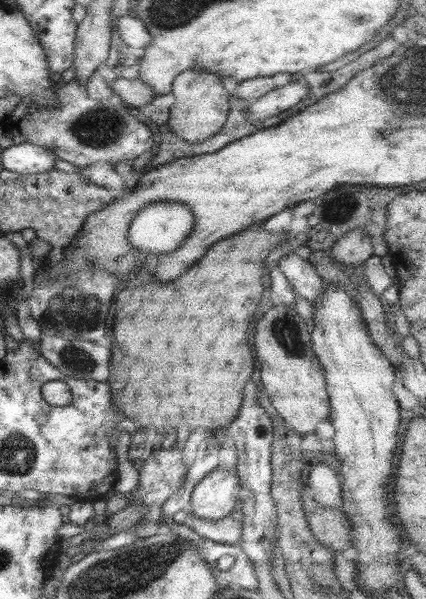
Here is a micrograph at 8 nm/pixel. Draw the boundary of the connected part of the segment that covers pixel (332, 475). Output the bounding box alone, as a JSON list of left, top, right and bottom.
[308,463,343,508]

